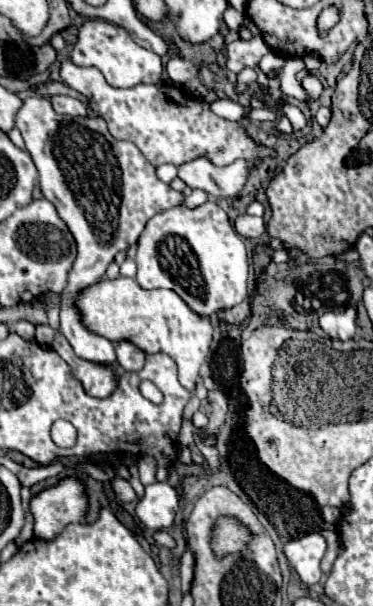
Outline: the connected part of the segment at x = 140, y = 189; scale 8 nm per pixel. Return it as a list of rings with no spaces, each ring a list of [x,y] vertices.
[[[28,97],[22,105],[22,109],[18,111],[16,127],[22,133],[22,137],[26,141],[26,151],[32,155],[34,165],[38,169],[38,183],[40,183],[42,195],[56,207],[58,215],[66,221],[66,225],[70,227],[70,231],[78,243],[78,257],[68,275],[68,287],[62,293],[64,301],[60,307],[60,333],[68,339],[68,343],[72,345],[72,351],[80,359],[92,361],[96,365],[114,365],[116,351],[114,351],[112,343],[106,337],[94,335],[84,327],[80,313],[74,305],[74,299],[76,299],[78,291],[82,291],[84,287],[88,287],[92,283],[98,283],[104,277],[104,271],[110,265],[110,261],[114,259],[114,255],[118,251],[134,245],[138,241],[140,233],[144,231],[146,223],[156,213],[162,213],[162,211],[168,211],[168,209],[180,205],[184,201],[184,195],[180,191],[170,189],[170,185],[162,183],[156,177],[156,169],[146,161],[146,157],[140,153],[140,149],[136,145],[132,145],[130,141],[114,139],[108,133],[106,121],[100,117],[94,117],[94,119],[84,117],[82,119],[82,117],[58,115],[46,97]]]

